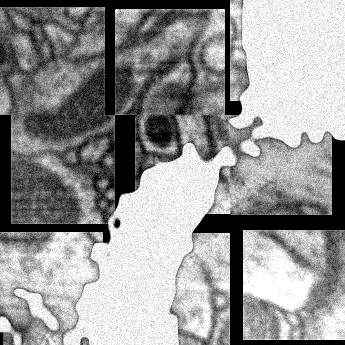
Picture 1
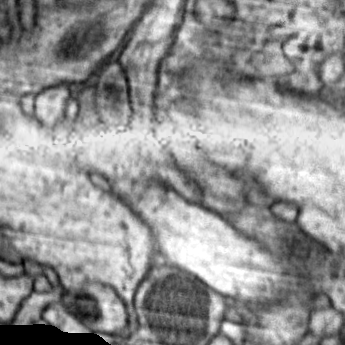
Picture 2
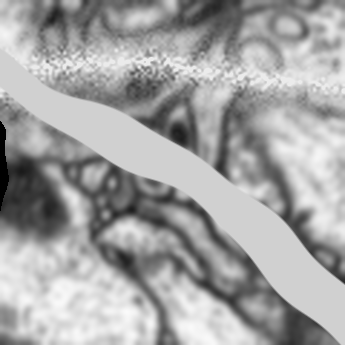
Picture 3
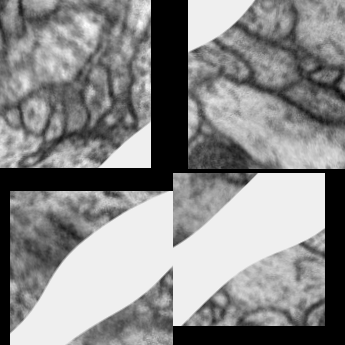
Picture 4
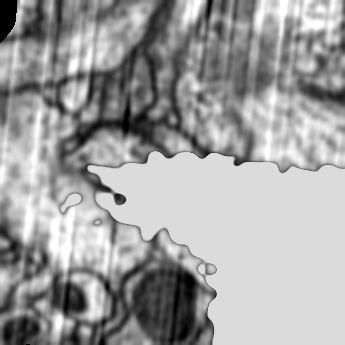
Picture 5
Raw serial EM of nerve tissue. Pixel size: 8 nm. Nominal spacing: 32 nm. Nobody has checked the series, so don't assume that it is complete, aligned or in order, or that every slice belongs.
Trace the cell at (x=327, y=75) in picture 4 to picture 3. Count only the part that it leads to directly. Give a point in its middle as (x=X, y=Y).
(x=327, y=260)

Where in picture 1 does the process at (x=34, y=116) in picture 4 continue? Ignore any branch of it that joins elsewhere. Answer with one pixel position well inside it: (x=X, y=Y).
(x=96, y=149)

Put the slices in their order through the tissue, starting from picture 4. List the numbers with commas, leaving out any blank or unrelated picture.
4, 5, 2, 3, 1

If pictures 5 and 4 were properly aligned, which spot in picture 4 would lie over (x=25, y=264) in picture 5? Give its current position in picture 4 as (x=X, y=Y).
(x=211, y=310)

